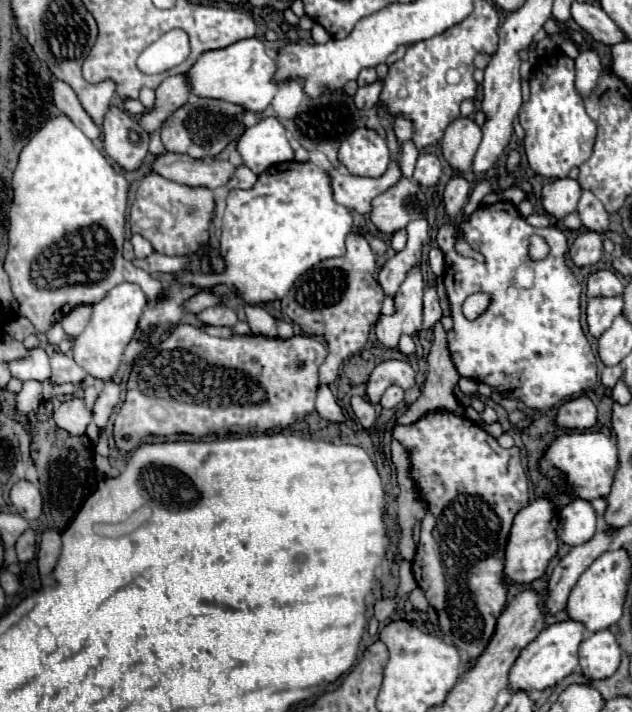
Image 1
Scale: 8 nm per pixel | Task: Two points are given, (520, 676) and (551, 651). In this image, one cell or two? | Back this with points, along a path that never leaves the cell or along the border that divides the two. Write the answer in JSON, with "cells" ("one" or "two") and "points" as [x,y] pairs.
{"cells":"one","points":[[534,660]]}

